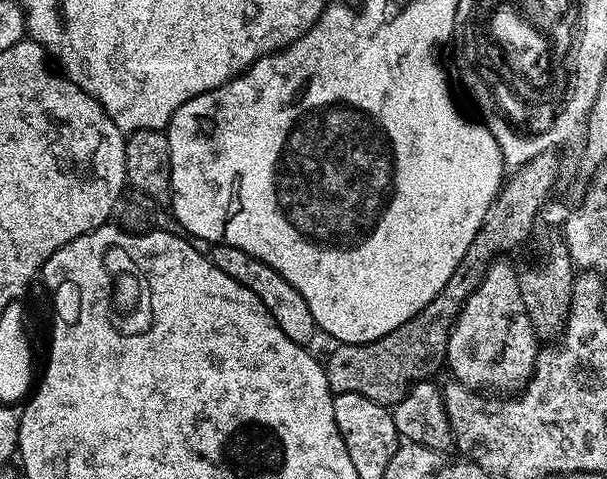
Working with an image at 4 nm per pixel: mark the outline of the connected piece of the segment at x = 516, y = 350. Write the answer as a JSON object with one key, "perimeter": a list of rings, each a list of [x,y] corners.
{"perimeter":[[[496,260],[487,267],[481,284],[477,284],[477,288],[465,300],[451,329],[445,355],[445,366],[451,369],[450,377],[480,392],[518,392],[530,380],[540,353],[540,339],[531,327],[525,300],[521,300],[516,267],[511,267],[507,260]]]}

